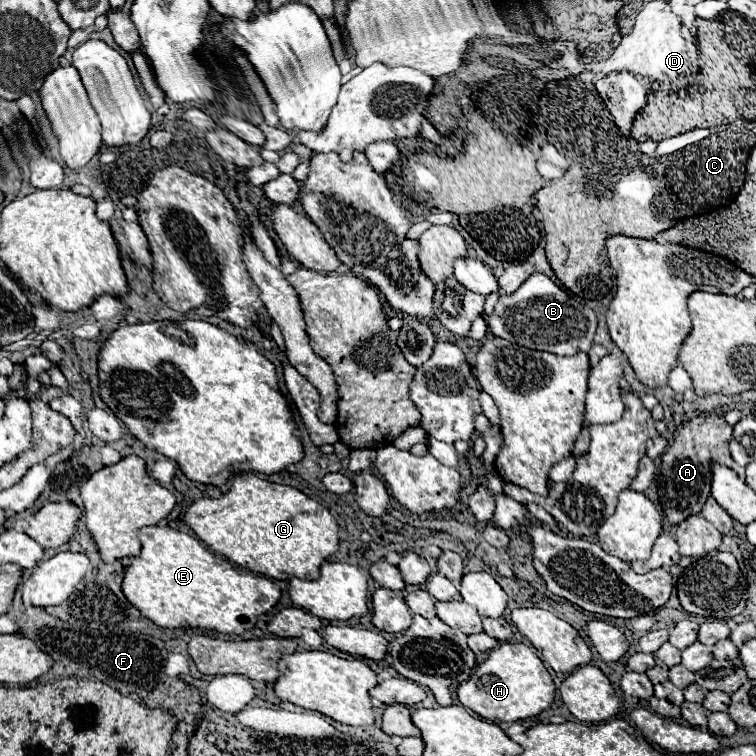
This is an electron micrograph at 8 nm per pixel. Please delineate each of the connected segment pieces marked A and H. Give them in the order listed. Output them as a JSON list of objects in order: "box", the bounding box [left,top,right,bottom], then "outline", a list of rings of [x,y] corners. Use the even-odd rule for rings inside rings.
[{"box":[658,414,740,524],"outline":[[[718,414],[694,416],[678,430],[674,442],[662,454],[662,464],[658,474],[660,506],[670,524],[680,524],[688,516],[700,514],[704,502],[710,496],[710,482],[712,482],[710,460],[716,460],[718,464],[726,464],[736,472],[740,470],[740,466],[730,458],[728,452],[730,438],[732,438],[732,426],[728,426],[724,418]]]},{"box":[458,642,556,724],"outline":[[[506,642],[494,648],[480,666],[472,672],[468,682],[458,686],[458,700],[476,712],[480,718],[510,724],[516,720],[524,720],[546,710],[556,696],[556,686],[552,682],[550,672],[538,658],[534,646],[522,642]]]}]

